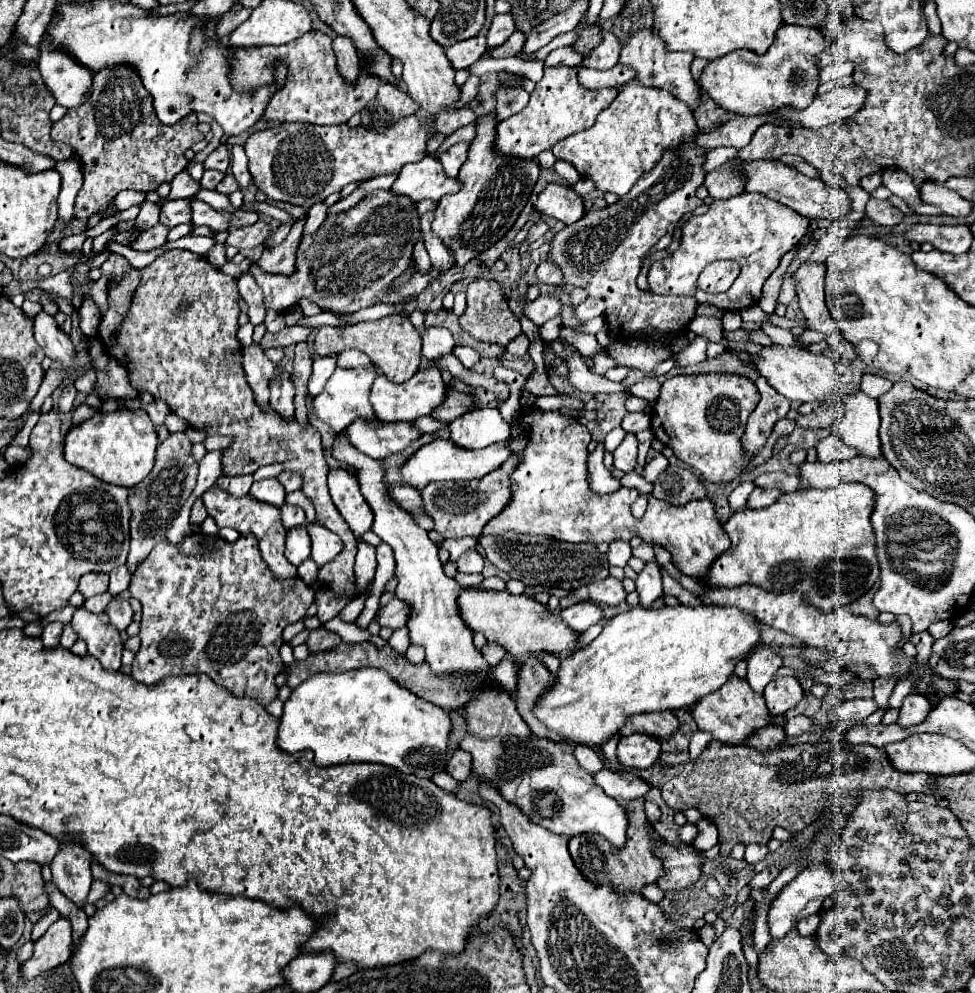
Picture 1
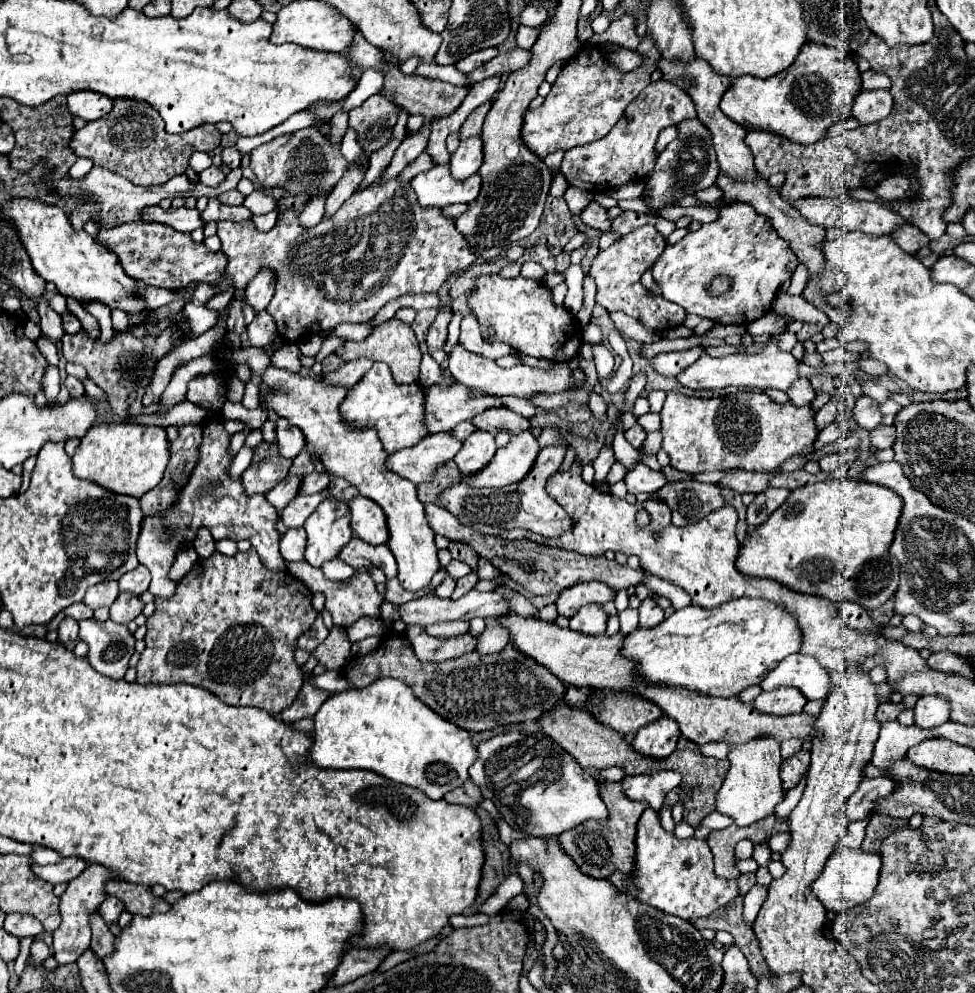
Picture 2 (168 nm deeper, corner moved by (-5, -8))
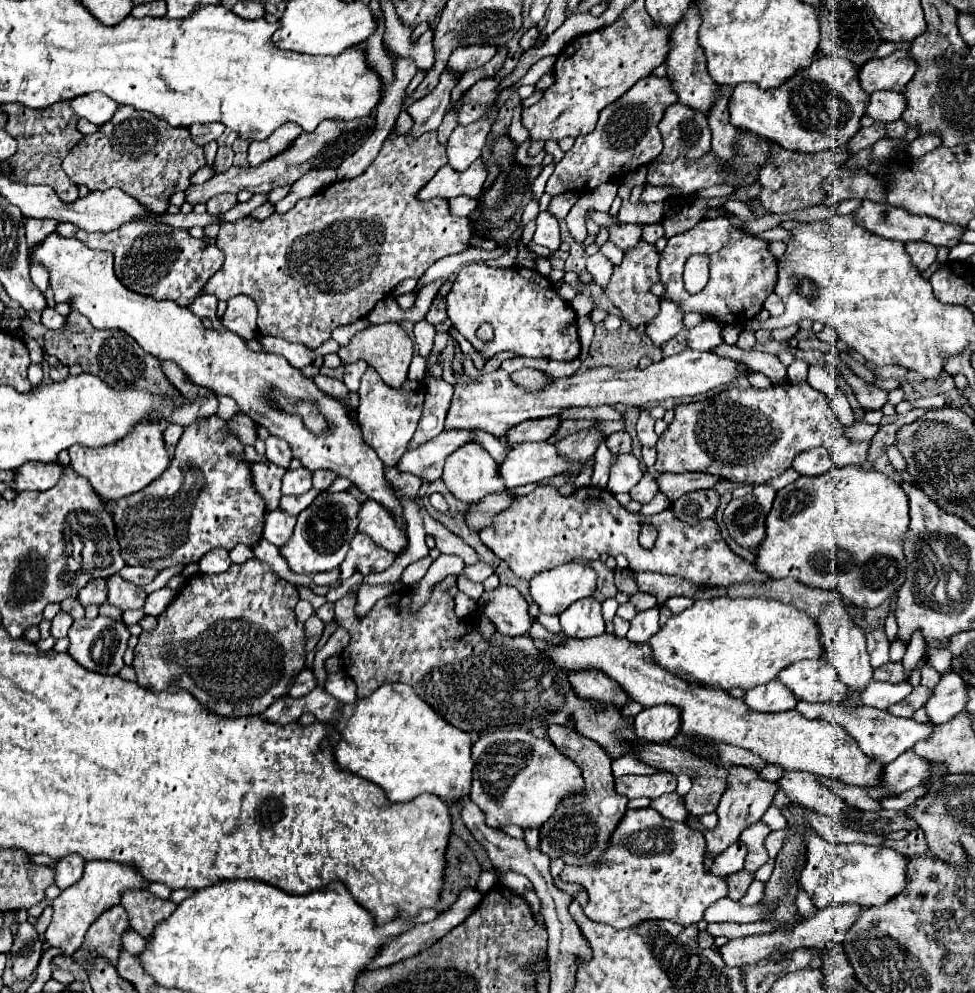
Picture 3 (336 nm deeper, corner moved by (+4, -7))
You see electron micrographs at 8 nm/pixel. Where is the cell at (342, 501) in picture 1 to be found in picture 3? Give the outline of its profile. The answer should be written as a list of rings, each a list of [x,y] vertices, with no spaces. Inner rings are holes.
[[[375,500],[363,502],[357,512],[357,520],[359,520],[357,532],[371,538],[377,546],[383,546],[393,554],[399,554],[405,548],[407,544],[405,534],[393,524],[391,514],[387,514],[387,510],[379,502]]]

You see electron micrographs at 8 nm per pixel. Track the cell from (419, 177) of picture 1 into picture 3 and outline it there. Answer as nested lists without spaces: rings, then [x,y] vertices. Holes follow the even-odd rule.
[[[477,158],[465,172],[457,172],[451,166],[443,166],[419,192],[417,198],[433,200],[433,198],[455,198],[469,196],[479,198],[483,190],[483,182],[487,178],[487,170],[481,158]]]

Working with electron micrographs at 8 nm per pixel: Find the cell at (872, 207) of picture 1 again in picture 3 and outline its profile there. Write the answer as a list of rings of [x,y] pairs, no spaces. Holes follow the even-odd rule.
[[[905,242],[905,250],[911,256],[913,264],[919,268],[919,272],[927,270],[937,258],[937,248],[929,246],[927,242]]]

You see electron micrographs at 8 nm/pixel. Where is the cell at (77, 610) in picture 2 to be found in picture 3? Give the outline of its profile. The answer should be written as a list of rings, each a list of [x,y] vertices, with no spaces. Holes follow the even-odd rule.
[[[67,598],[67,600],[63,600],[63,602],[61,602],[61,610],[65,610],[67,614],[71,614],[73,620],[83,618],[83,614],[85,614],[85,610],[83,610],[83,606],[81,606],[81,602],[79,602],[77,598]]]

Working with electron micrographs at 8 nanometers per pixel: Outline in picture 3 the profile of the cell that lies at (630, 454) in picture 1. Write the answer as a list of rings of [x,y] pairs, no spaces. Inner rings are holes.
[[[643,472],[643,478],[633,486],[633,490],[629,492],[629,496],[641,504],[647,504],[655,494],[657,494],[657,480],[649,474],[649,472]]]

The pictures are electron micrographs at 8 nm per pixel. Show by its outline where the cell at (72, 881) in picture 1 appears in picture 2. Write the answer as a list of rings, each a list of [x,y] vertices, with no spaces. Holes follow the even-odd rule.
[[[94,915],[92,919],[92,943],[90,949],[100,959],[106,959],[106,955],[114,953],[114,935],[110,933],[108,925],[102,921],[100,915]]]

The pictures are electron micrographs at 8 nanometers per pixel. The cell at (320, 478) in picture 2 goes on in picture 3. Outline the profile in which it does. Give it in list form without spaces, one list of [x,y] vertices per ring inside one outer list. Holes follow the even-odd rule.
[[[315,470],[313,472],[313,488],[317,490],[325,490],[329,488],[329,484],[337,478],[337,474],[333,474],[331,470]]]

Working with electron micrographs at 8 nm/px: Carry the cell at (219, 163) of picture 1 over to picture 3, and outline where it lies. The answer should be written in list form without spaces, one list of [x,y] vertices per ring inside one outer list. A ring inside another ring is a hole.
[[[221,144],[217,150],[217,158],[215,158],[215,174],[221,174],[225,170],[229,170],[233,164],[233,150],[227,144]]]

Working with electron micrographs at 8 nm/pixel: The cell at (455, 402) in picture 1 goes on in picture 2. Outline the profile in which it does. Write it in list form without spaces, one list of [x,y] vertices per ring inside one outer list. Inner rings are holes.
[[[500,407],[500,409],[488,409],[482,415],[476,415],[472,419],[472,423],[478,429],[484,429],[492,435],[496,435],[498,431],[508,431],[510,435],[518,435],[520,431],[530,431],[530,421],[524,419],[522,415],[510,411],[508,407]]]

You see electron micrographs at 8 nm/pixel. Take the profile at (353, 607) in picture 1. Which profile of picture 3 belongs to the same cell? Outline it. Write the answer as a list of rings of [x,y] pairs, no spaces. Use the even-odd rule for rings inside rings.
[[[337,628],[337,630],[333,632],[333,636],[327,640],[327,644],[325,644],[317,654],[315,654],[313,672],[315,672],[315,676],[317,676],[319,686],[323,686],[325,676],[327,676],[327,672],[323,670],[325,660],[327,660],[329,656],[333,656],[333,654],[339,654],[343,648],[347,648],[347,644],[349,644],[349,632],[345,632],[343,628]]]

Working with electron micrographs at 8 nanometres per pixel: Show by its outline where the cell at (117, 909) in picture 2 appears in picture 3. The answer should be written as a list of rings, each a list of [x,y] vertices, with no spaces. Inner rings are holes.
[[[113,906],[111,910],[105,910],[87,930],[85,942],[77,954],[73,954],[73,960],[79,966],[85,966],[85,960],[89,956],[101,954],[117,964],[117,954],[121,948],[121,932],[129,928],[127,914],[123,906]]]

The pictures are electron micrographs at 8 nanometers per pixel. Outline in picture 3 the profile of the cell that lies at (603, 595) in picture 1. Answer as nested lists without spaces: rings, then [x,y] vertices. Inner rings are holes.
[[[571,562],[537,574],[531,580],[531,596],[543,614],[561,614],[575,600],[593,596],[595,578],[593,568]]]

